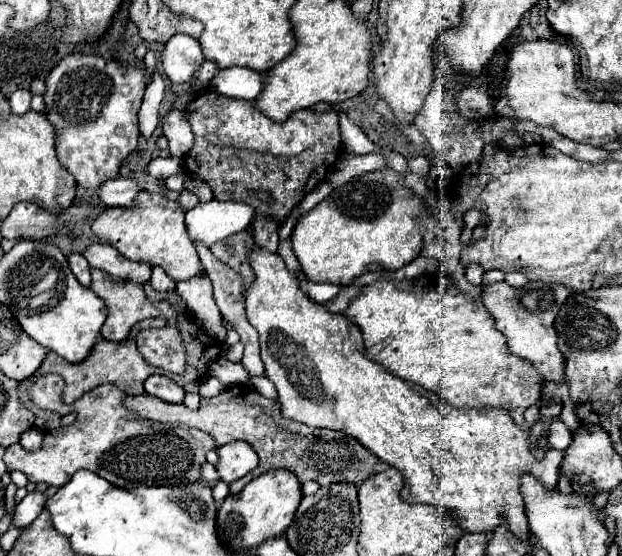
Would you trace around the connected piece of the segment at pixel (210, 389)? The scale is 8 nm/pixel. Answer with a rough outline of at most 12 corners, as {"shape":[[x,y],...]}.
{"shape":[[208,377],[199,384],[202,398],[217,396],[225,386],[215,377]]}

